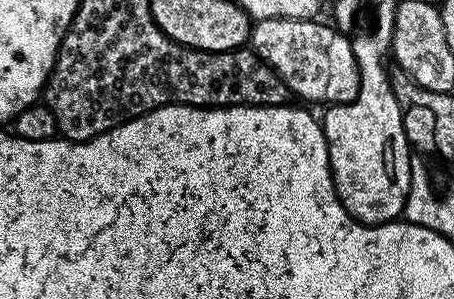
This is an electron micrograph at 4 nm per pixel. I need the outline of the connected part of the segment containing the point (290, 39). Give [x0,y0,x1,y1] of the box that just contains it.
[249,18,360,104]

